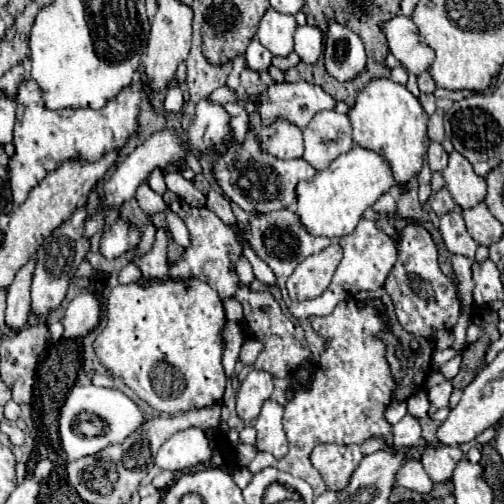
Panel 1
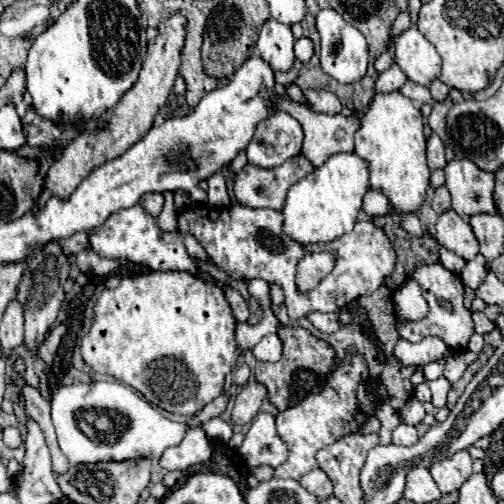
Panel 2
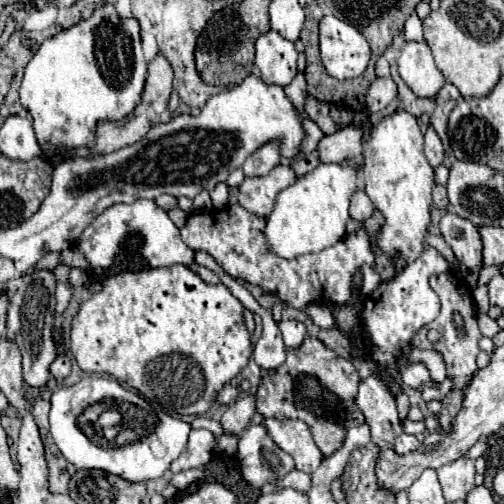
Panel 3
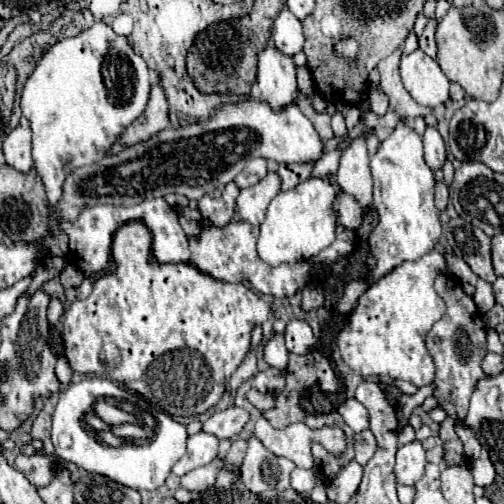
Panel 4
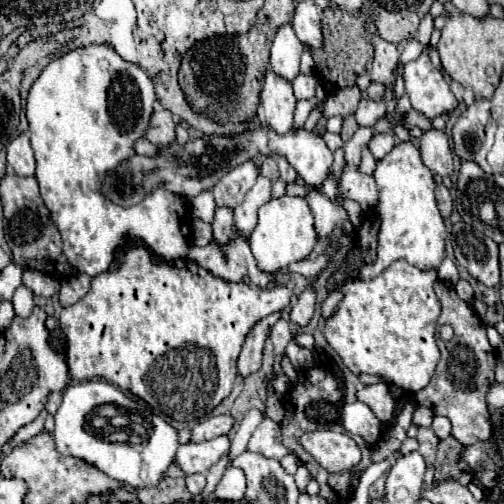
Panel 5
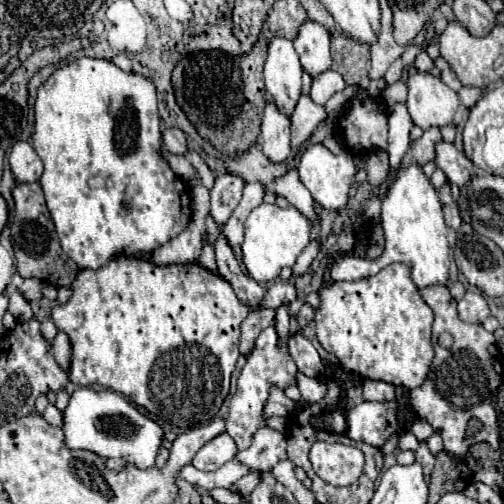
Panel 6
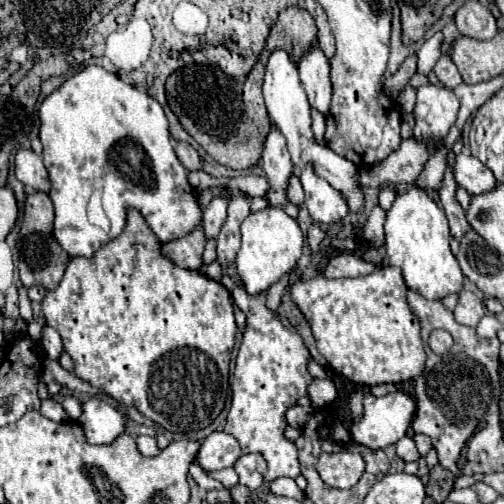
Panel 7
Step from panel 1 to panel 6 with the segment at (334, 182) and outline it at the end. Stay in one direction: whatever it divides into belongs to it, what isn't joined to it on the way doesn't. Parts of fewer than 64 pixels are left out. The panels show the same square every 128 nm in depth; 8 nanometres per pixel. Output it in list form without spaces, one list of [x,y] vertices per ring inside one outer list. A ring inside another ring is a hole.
[[[260,204],[254,208],[246,220],[246,238],[242,242],[242,256],[248,274],[256,282],[270,282],[280,274],[282,268],[294,266],[296,258],[310,244],[310,230],[312,226],[308,218],[294,206],[280,208],[276,204]]]

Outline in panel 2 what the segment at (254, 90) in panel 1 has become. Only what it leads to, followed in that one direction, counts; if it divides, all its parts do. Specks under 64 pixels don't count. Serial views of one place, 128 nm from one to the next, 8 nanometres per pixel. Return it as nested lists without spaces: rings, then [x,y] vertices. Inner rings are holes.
[[[274,96],[274,106],[288,112],[290,116],[294,116],[302,128],[304,128],[304,148],[302,148],[302,154],[306,160],[310,160],[310,164],[314,168],[322,166],[330,156],[334,154],[340,154],[340,152],[352,152],[354,150],[354,132],[358,128],[358,118],[346,118],[342,114],[316,114],[316,112],[308,112],[306,106],[290,100],[290,98],[284,98],[284,96]],[[342,128],[346,134],[342,140],[336,138],[336,130]]]

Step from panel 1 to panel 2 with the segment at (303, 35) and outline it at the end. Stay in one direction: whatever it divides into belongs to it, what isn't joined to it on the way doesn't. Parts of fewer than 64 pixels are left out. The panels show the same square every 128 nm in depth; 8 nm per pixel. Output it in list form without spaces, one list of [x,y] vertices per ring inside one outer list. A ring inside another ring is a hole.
[[[302,36],[302,38],[298,38],[296,44],[294,44],[294,52],[296,52],[296,58],[298,58],[300,62],[308,62],[308,60],[314,56],[314,42],[312,42],[310,38]]]

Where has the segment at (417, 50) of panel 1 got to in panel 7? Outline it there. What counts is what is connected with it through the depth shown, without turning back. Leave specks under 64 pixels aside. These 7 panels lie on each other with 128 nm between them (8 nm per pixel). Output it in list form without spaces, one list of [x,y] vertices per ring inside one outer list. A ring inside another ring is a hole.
[[[426,84],[418,88],[414,106],[414,138],[444,138],[456,122],[458,98],[450,88]]]

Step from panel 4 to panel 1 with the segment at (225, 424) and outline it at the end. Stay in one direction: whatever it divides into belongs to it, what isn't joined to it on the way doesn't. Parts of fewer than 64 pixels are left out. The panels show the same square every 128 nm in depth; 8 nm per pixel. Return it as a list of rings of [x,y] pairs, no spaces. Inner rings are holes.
[[[250,370],[250,374],[242,380],[238,388],[238,400],[236,400],[236,412],[242,420],[254,420],[262,404],[270,398],[274,390],[274,378],[272,374],[264,370]]]

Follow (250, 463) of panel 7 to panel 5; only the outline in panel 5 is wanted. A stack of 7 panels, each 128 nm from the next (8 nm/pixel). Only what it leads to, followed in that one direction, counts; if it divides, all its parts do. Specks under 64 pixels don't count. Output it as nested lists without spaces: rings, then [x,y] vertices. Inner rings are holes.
[[[264,416],[264,420],[258,424],[256,432],[252,434],[252,438],[248,442],[248,450],[260,452],[274,460],[282,460],[284,456],[292,454],[292,450],[286,448],[278,438],[278,424],[274,420],[270,420],[268,416]]]

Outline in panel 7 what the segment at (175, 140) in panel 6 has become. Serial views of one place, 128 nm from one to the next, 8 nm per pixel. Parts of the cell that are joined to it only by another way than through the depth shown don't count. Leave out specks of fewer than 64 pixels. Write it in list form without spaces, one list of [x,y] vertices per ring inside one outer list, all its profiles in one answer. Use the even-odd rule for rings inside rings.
[[[176,142],[176,156],[178,160],[188,168],[188,170],[200,170],[202,168],[202,158],[198,152],[188,144],[188,142]]]

